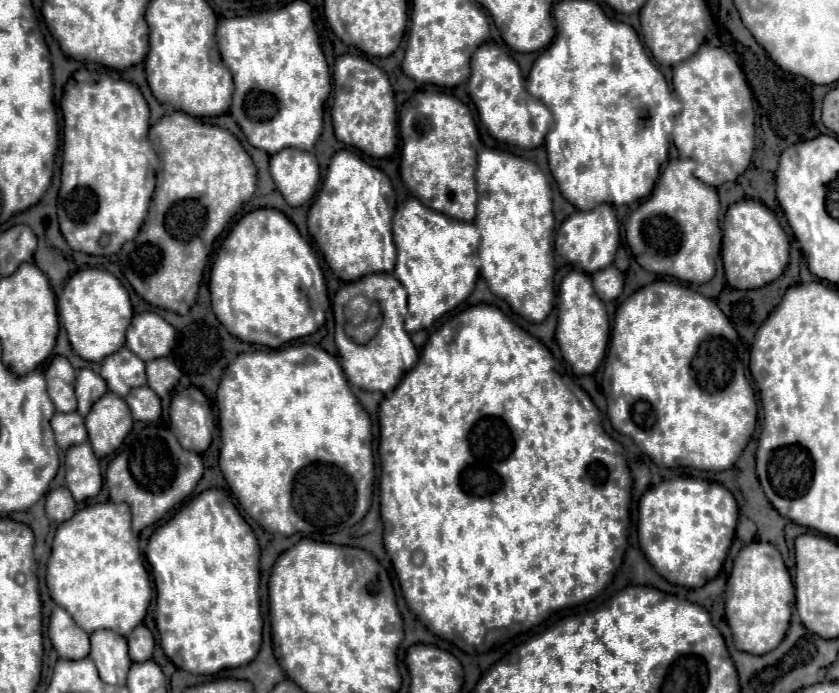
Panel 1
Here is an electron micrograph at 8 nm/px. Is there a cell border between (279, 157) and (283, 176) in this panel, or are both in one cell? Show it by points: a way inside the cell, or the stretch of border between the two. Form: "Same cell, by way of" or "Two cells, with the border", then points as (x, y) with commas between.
Same cell, by way of (277, 167)

